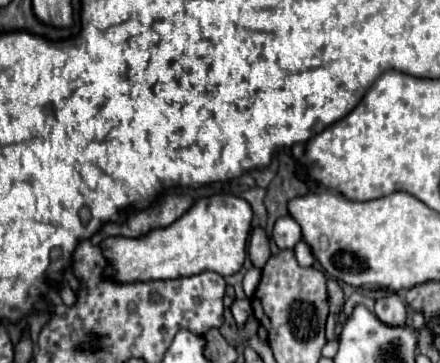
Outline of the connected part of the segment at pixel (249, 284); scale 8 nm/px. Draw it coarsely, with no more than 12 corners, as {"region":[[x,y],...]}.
{"region":[[252,267],[242,284],[247,298],[253,297],[261,279],[261,270]]}

